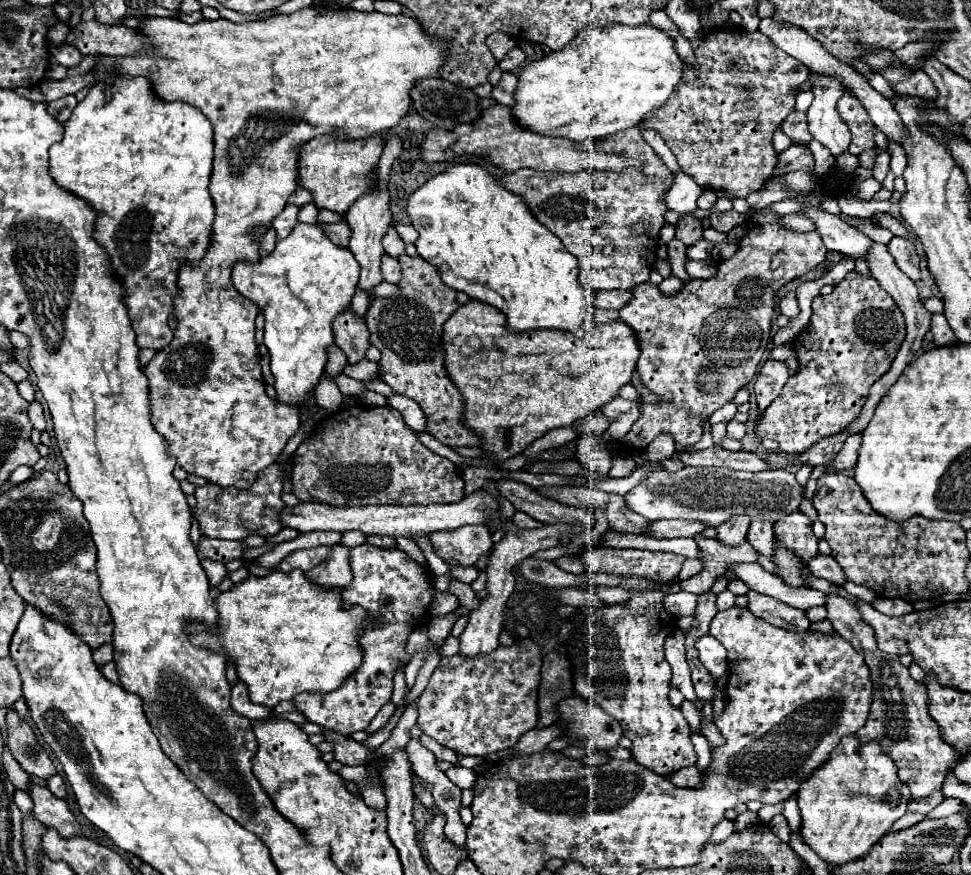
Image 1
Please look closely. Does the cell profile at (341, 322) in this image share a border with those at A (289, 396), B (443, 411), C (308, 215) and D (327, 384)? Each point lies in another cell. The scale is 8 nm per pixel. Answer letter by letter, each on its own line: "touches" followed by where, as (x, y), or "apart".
A: touches (332, 326)
B: touches (368, 330)
C: apart
D: apart

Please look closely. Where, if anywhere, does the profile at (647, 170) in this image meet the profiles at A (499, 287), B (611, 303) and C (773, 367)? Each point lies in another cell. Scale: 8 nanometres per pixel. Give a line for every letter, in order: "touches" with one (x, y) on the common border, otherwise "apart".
A: touches (550, 231)
B: touches (612, 289)
C: apart

